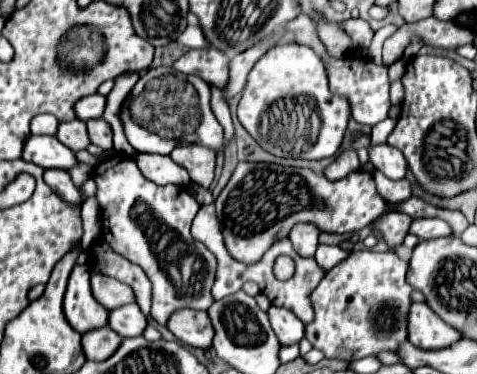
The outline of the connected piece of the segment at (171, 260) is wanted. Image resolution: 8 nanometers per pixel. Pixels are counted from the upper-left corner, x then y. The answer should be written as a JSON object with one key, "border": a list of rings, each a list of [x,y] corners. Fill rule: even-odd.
{"border":[[[113,154],[93,168],[97,200],[103,216],[103,240],[129,262],[141,266],[153,286],[151,316],[165,326],[165,318],[179,308],[207,310],[213,304],[211,286],[217,270],[215,256],[197,242],[189,228],[199,210],[193,196],[181,186],[157,186],[147,180],[137,164]]]}

